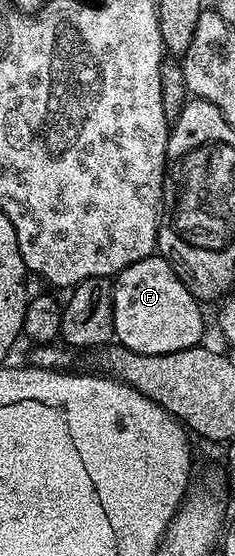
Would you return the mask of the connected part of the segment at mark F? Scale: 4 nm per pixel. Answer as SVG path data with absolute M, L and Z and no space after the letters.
M154 254L143 258L139 262L135 262L131 266L127 266L122 272L117 273L112 281L113 285L113 335L116 343L122 348L130 348L139 354L171 354L175 350L187 350L188 348L198 347L202 343L201 335L205 332L205 320L201 317L202 305L189 292L189 287L186 286L179 277L177 271L170 266L169 261L160 254Z

